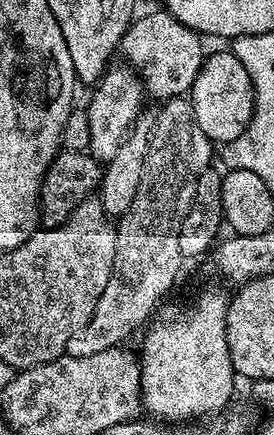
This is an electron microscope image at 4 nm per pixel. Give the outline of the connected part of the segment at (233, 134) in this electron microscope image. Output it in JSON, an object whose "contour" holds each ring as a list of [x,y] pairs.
{"contour":[[[231,49],[216,51],[207,56],[194,81],[190,92],[190,102],[194,109],[194,117],[198,121],[198,129],[206,133],[213,144],[223,145],[234,141],[246,129],[250,117],[254,113],[254,93],[250,73],[238,61]]]}

